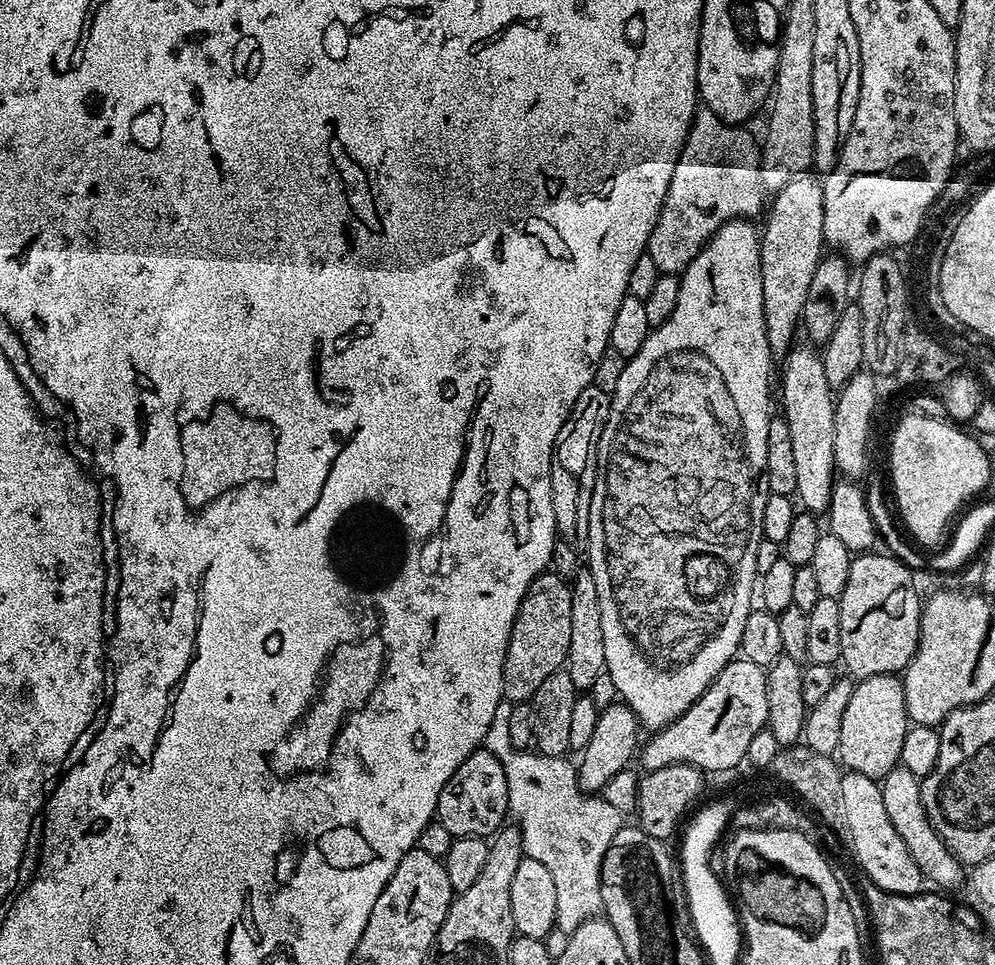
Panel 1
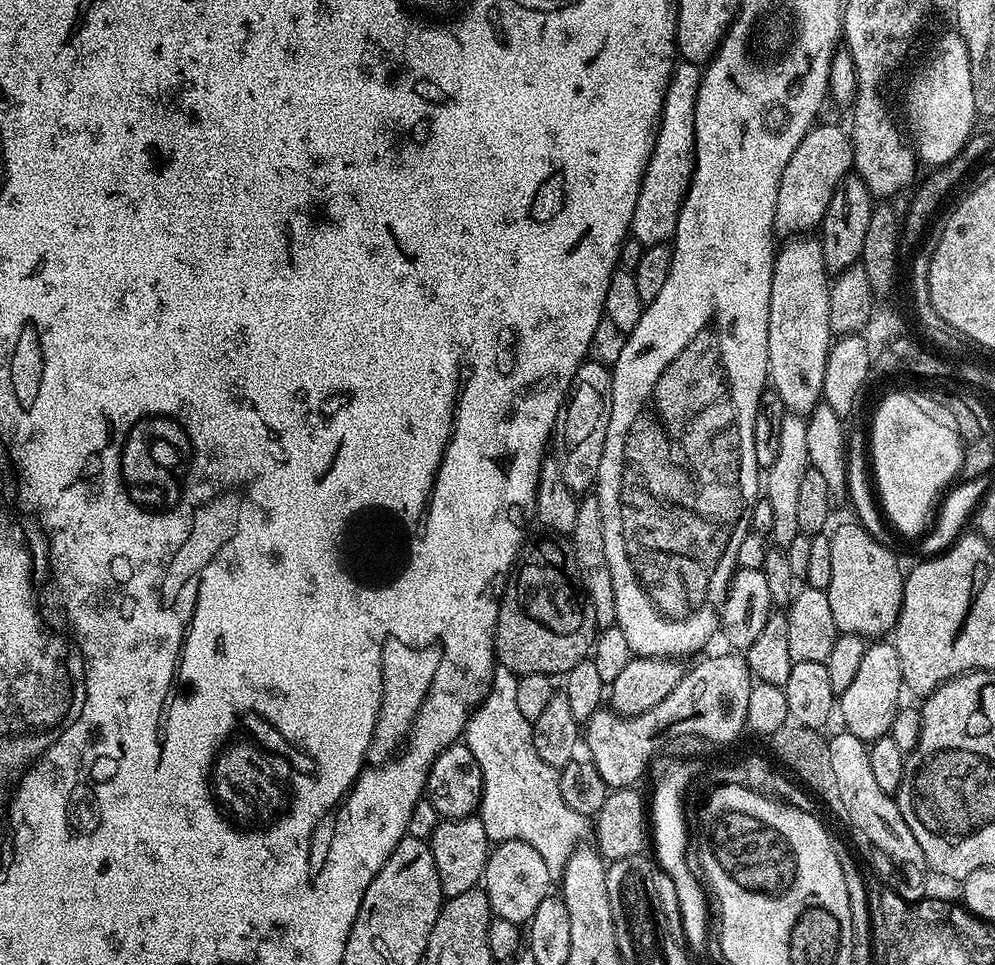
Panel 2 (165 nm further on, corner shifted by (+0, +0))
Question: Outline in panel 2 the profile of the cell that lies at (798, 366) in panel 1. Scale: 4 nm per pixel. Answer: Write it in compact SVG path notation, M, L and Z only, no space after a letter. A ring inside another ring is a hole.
M788 238L784 245L779 245L772 262L772 281L770 282L770 314L768 315L768 380L770 381L771 391L782 398L785 409L792 414L807 414L816 409L817 404L821 403L824 395L824 379L826 378L826 358L829 350L834 343L834 333L830 330L830 306L828 305L828 286L830 283L830 273L824 267L822 258L822 246L819 239L800 240L804 238Z

